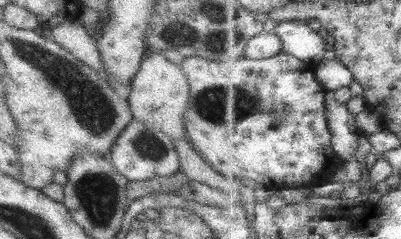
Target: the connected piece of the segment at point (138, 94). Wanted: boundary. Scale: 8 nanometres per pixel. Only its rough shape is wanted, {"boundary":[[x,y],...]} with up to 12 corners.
{"boundary":[[162,53],[130,80],[132,118],[187,139],[189,85]]}

